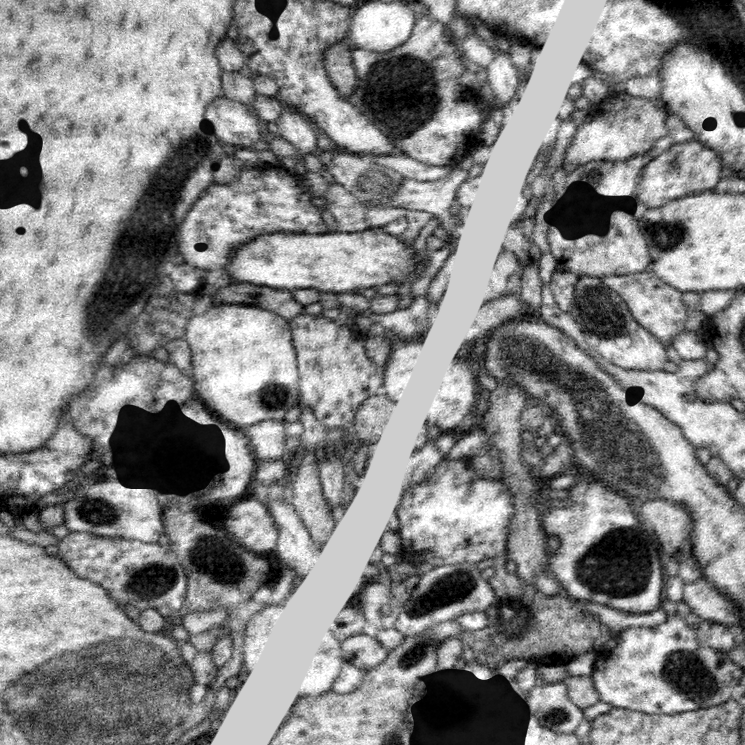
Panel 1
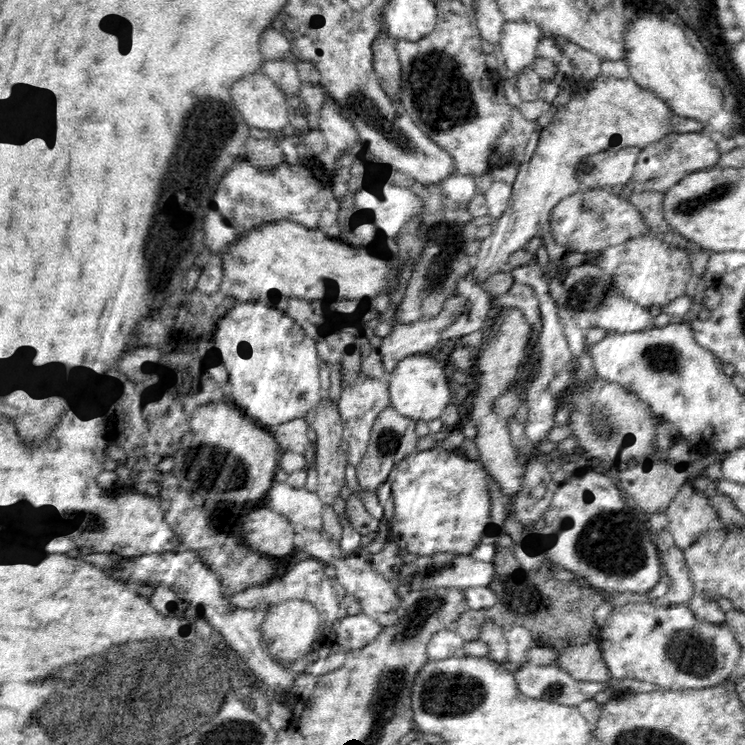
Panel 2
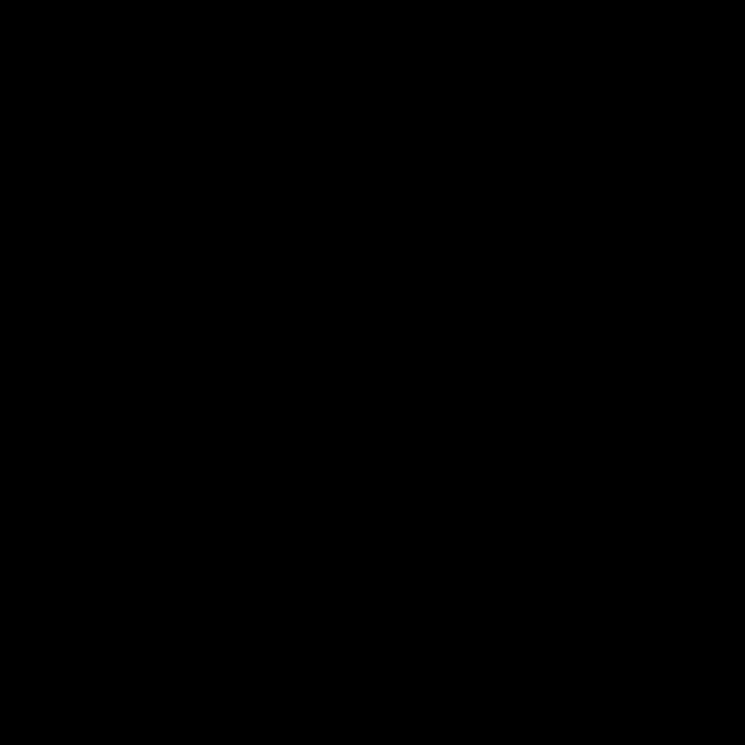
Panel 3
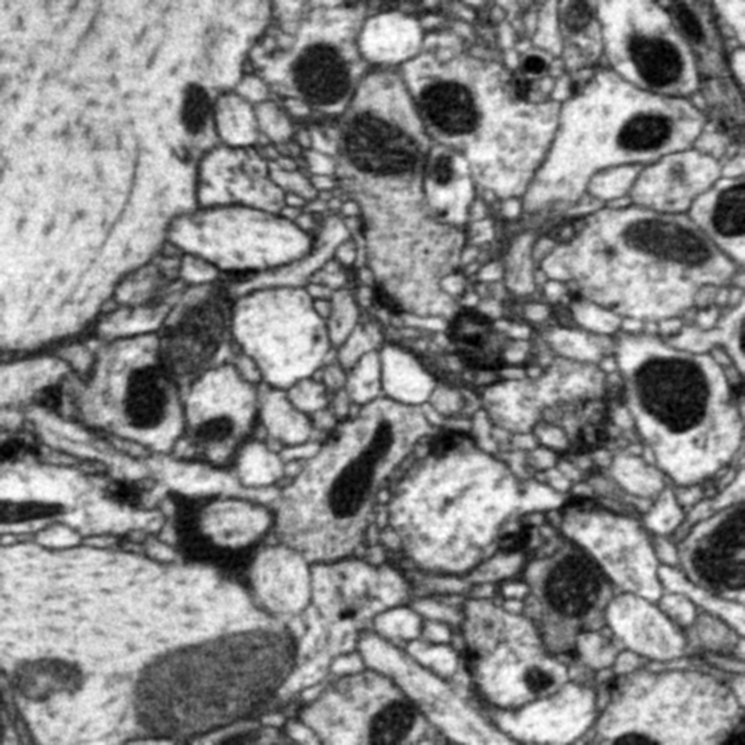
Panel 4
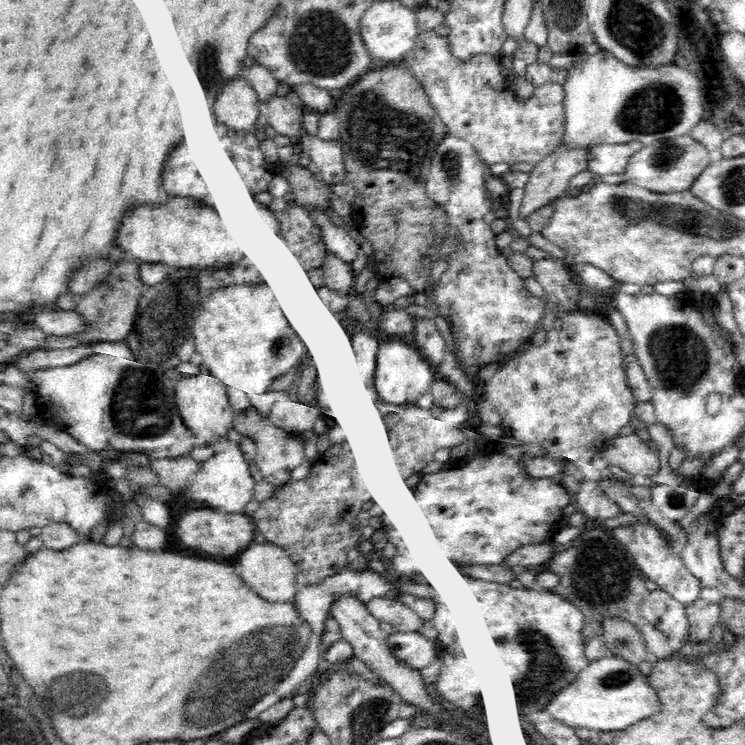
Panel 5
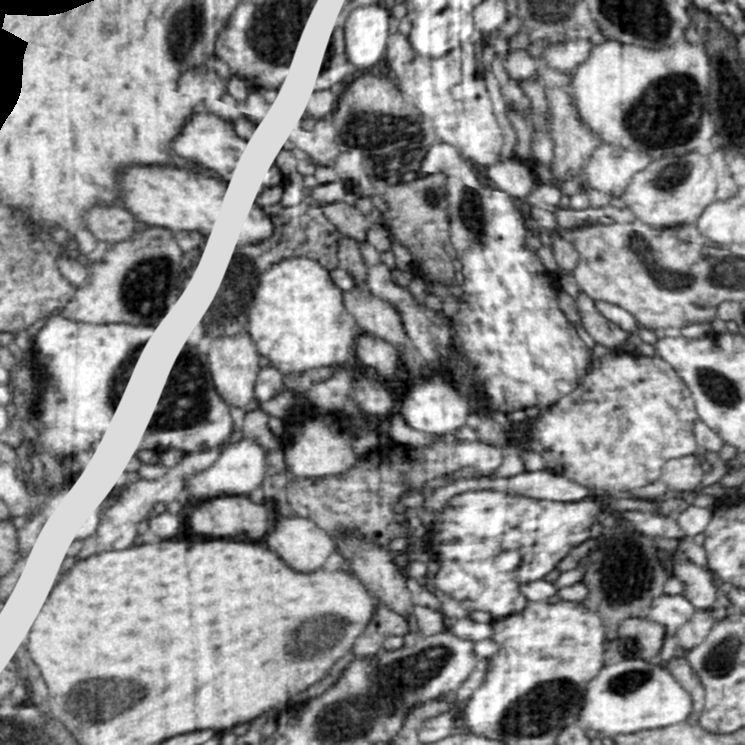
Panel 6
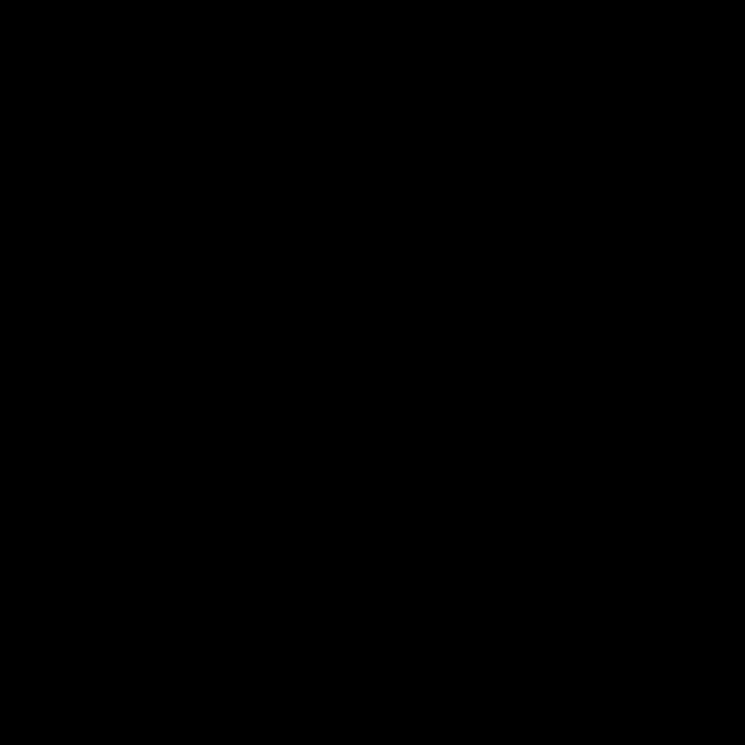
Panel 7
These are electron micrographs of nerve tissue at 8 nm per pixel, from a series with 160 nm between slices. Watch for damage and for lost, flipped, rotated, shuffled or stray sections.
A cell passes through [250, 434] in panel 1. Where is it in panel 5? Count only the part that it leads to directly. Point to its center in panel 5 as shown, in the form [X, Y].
[292, 413]

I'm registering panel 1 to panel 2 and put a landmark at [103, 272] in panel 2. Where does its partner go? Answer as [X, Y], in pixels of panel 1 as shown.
[75, 270]

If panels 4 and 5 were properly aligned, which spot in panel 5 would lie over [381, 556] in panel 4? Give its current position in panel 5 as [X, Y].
[369, 565]

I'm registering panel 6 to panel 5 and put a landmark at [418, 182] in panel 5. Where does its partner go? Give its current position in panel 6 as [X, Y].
[435, 192]

